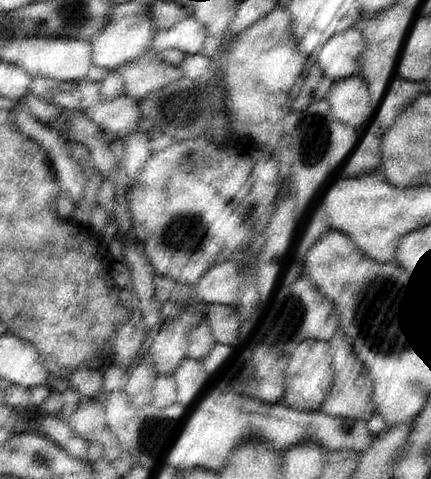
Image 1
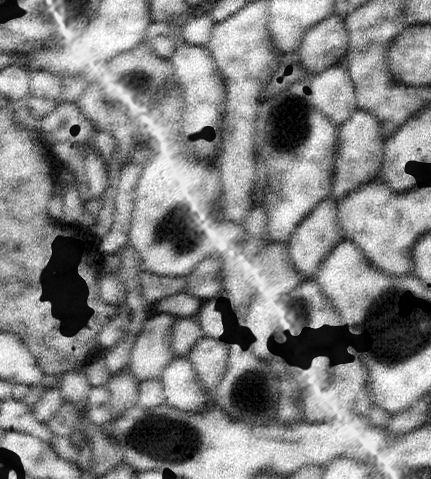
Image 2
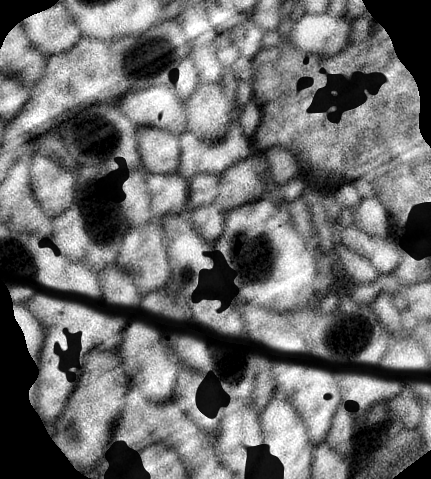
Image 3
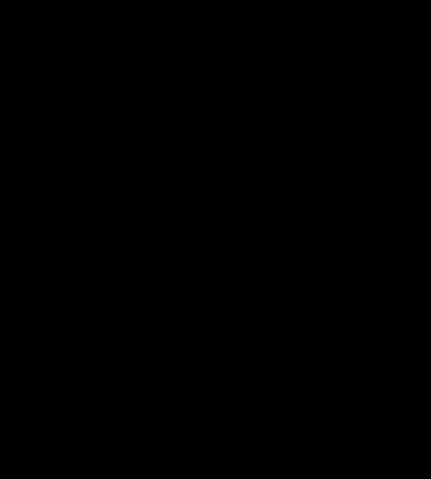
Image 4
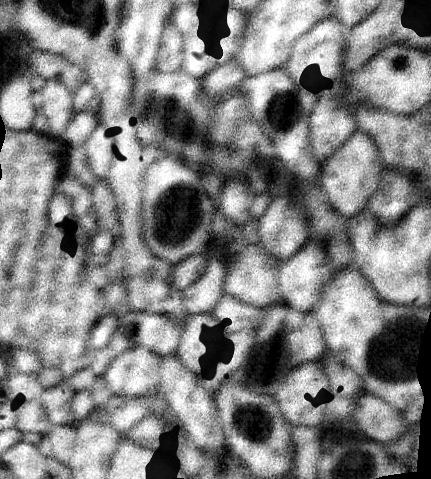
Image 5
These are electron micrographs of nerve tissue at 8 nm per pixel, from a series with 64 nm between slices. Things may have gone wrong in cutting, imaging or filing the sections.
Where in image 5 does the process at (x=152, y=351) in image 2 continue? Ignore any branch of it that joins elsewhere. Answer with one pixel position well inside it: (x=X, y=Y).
(x=138, y=374)

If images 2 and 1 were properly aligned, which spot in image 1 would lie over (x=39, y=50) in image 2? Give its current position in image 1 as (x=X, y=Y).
(x=42, y=49)

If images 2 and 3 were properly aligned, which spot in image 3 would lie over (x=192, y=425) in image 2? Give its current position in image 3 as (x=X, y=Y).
(x=133, y=87)

